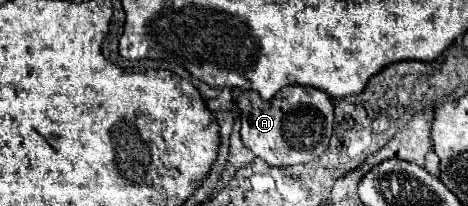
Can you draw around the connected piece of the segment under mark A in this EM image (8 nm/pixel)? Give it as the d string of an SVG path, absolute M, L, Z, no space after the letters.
M290 85L276 93L270 101L262 101L254 91L242 91L236 97L236 107L240 109L240 137L244 145L272 167L308 163L320 157L328 147L334 127L332 101L324 91L316 87Z

